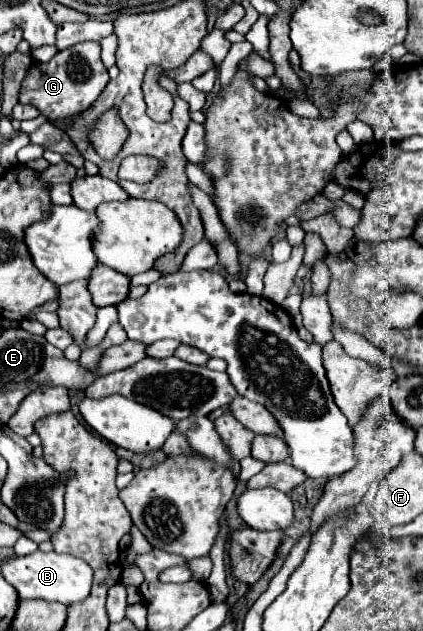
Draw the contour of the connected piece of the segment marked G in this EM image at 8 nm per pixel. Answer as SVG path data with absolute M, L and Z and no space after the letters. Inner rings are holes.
M79 42L67 50L57 52L49 62L33 64L29 68L19 90L19 104L35 106L51 122L91 106L107 82L109 74L99 58L99 42Z

